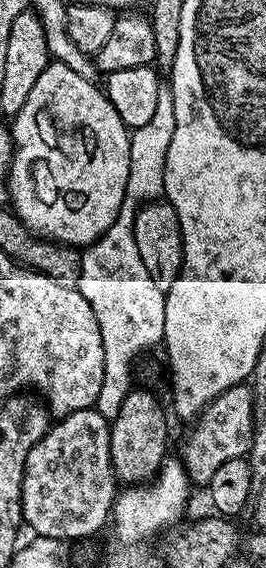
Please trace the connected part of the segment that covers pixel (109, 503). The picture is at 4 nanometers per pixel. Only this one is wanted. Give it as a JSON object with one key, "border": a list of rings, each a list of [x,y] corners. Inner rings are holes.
{"border":[[[97,407],[85,408],[84,410],[76,410],[76,414],[68,414],[61,417],[46,433],[45,438],[38,442],[36,446],[32,446],[32,450],[28,454],[28,462],[24,466],[24,482],[22,483],[22,518],[25,527],[34,531],[35,537],[47,536],[53,540],[64,540],[73,542],[73,540],[82,540],[85,536],[94,536],[102,527],[107,527],[108,521],[112,516],[112,509],[116,499],[116,491],[114,492],[114,484],[116,485],[116,477],[114,467],[112,466],[112,454],[110,453],[110,421],[103,418],[98,412]]]}

